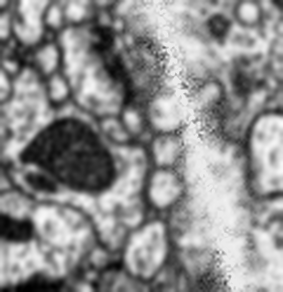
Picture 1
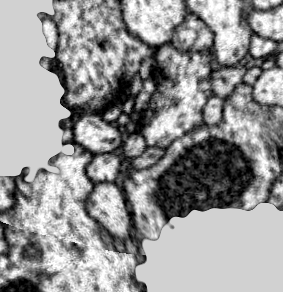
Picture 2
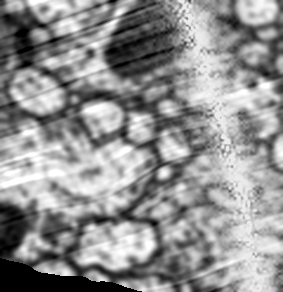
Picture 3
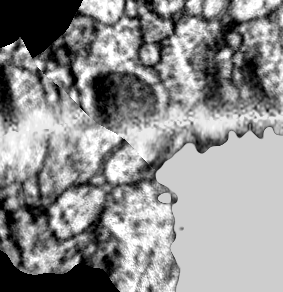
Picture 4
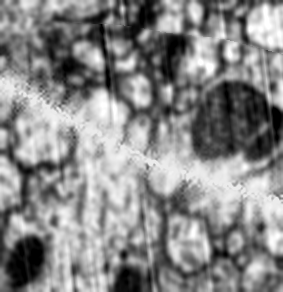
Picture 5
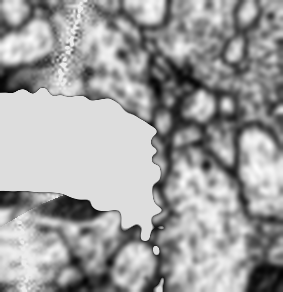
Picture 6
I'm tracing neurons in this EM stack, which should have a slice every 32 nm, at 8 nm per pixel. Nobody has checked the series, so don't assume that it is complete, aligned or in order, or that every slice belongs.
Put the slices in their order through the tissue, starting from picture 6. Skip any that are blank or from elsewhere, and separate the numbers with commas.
6, 3, 2, 4, 1, 5

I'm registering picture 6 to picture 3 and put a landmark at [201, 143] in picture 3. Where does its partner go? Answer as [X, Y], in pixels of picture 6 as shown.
[187, 82]

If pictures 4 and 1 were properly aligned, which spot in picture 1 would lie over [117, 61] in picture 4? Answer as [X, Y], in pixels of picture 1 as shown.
[37, 123]

